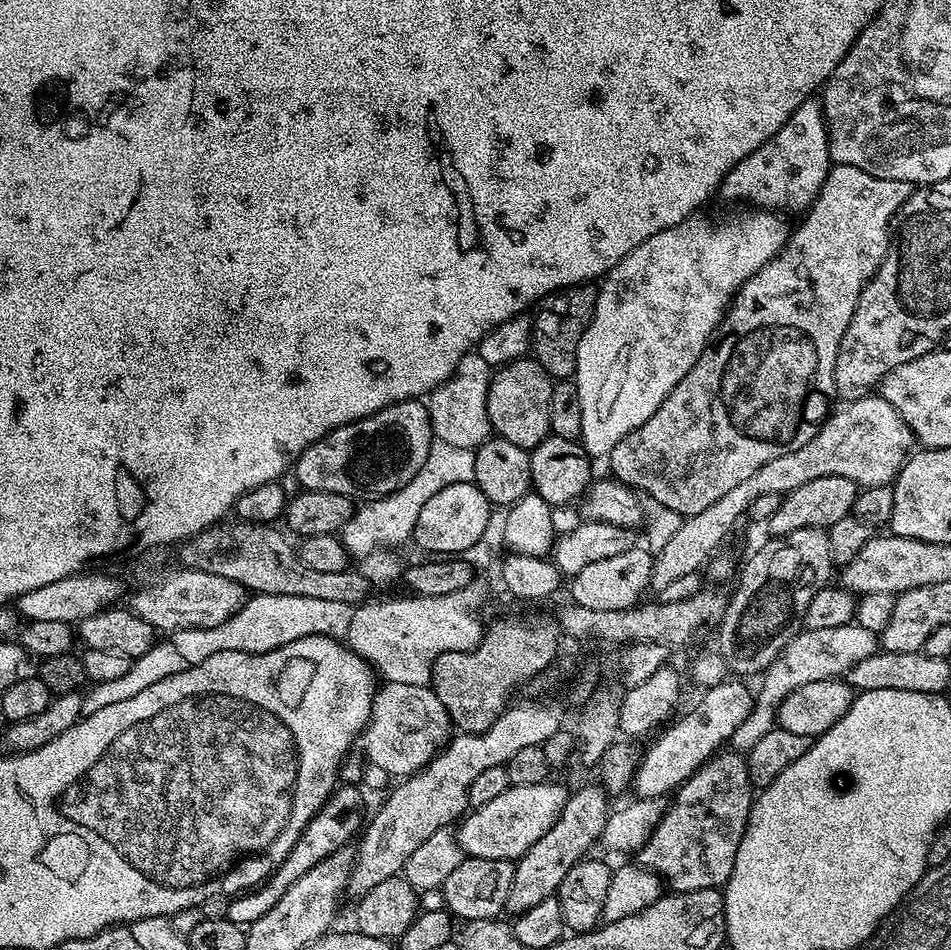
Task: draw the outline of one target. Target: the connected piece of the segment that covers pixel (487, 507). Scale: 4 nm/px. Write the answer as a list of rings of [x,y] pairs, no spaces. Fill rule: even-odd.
[[[455,483],[434,494],[430,501],[422,506],[412,531],[413,543],[434,556],[454,556],[466,551],[472,544],[482,540],[490,524],[492,505],[477,485],[473,483]]]

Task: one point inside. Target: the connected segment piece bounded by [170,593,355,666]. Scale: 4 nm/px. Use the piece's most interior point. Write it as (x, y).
(265, 622)

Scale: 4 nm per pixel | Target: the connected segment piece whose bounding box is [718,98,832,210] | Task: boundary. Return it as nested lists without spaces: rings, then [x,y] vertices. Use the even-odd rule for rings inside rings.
[[[809,98],[786,118],[784,125],[758,150],[754,150],[738,166],[734,166],[726,174],[726,178],[720,183],[718,189],[719,199],[724,200],[749,200],[749,205],[760,210],[784,210],[780,208],[800,208],[807,210],[811,208],[813,200],[820,192],[822,182],[826,178],[830,167],[832,155],[828,149],[828,127],[824,121],[824,106],[819,99]]]

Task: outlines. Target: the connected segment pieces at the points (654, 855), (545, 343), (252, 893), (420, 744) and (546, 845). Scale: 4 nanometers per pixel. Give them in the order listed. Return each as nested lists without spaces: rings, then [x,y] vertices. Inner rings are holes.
[[[721,750],[716,753],[712,759],[706,761],[694,775],[690,777],[686,784],[681,784],[676,789],[674,795],[671,797],[670,803],[664,809],[664,816],[657,822],[656,827],[653,828],[648,840],[645,841],[638,851],[638,860],[643,867],[647,868],[649,872],[656,873],[661,881],[671,891],[674,892],[689,892],[690,890],[710,890],[711,888],[723,889],[724,884],[730,878],[730,870],[734,870],[734,854],[738,854],[738,842],[742,842],[742,834],[748,825],[748,815],[752,809],[752,801],[754,799],[754,785],[750,782],[748,777],[748,761],[741,753],[733,750]]]
[[[595,283],[575,284],[557,292],[551,292],[535,305],[532,316],[531,355],[545,368],[553,381],[567,380],[576,375],[578,342],[586,326],[590,326],[598,288]]]
[[[348,784],[345,788],[340,786],[333,791],[327,802],[320,808],[320,812],[314,814],[314,818],[308,823],[306,830],[302,830],[294,850],[276,867],[276,871],[263,884],[227,901],[227,920],[241,926],[258,922],[258,918],[262,918],[262,914],[266,914],[266,910],[270,910],[270,906],[274,906],[290,890],[290,886],[294,886],[294,882],[298,882],[298,878],[302,878],[308,870],[314,870],[314,866],[318,866],[318,862],[322,862],[330,854],[337,852],[339,848],[353,843],[354,837],[361,831],[360,815],[364,812],[363,794],[365,795],[365,793],[359,787],[357,788]]]
[[[386,682],[377,689],[371,706],[371,717],[361,735],[360,743],[364,746],[367,756],[365,759],[369,763],[381,767],[392,778],[407,778],[423,769],[448,744],[453,730],[449,712],[429,685]]]
[[[597,785],[586,786],[569,795],[554,826],[538,838],[534,845],[520,856],[515,863],[514,883],[510,886],[505,909],[512,916],[517,916],[538,906],[539,902],[555,895],[558,886],[569,872],[570,866],[583,859],[592,844],[601,839],[605,822],[610,813],[607,793]],[[595,786],[595,787],[594,787]]]

